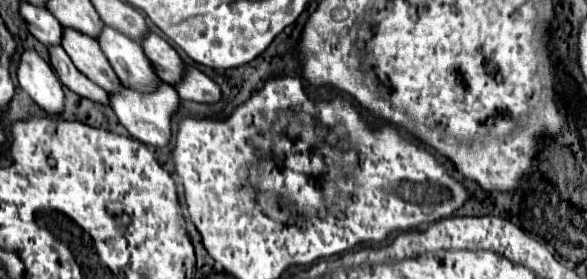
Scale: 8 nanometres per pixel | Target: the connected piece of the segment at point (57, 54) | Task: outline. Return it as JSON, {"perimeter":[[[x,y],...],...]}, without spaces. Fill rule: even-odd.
{"perimeter":[[[47,46],[47,50],[49,50],[49,58],[51,58],[51,66],[53,66],[55,74],[69,90],[73,90],[75,94],[89,98],[93,102],[107,104],[107,100],[109,100],[107,92],[101,90],[101,86],[97,86],[95,82],[91,82],[85,74],[81,74],[61,46]]]}

